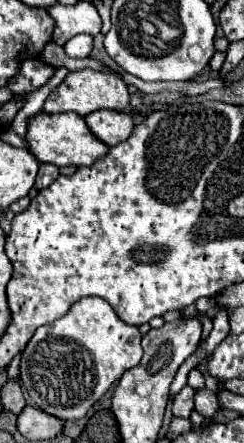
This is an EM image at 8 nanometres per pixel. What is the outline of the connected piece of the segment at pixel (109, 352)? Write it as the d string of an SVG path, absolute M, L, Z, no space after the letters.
M84 297L84 301L76 301L64 317L34 333L22 353L20 379L36 407L64 421L76 421L140 359L138 327L124 325L100 297Z

